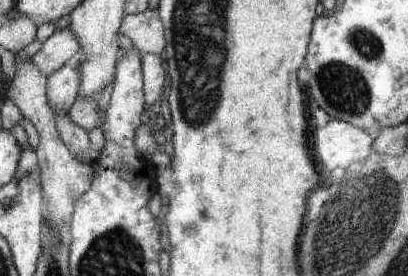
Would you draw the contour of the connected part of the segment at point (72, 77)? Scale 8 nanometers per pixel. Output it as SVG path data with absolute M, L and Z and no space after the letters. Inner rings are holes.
M64 65L47 78L46 96L50 108L68 113L77 99L79 70Z

